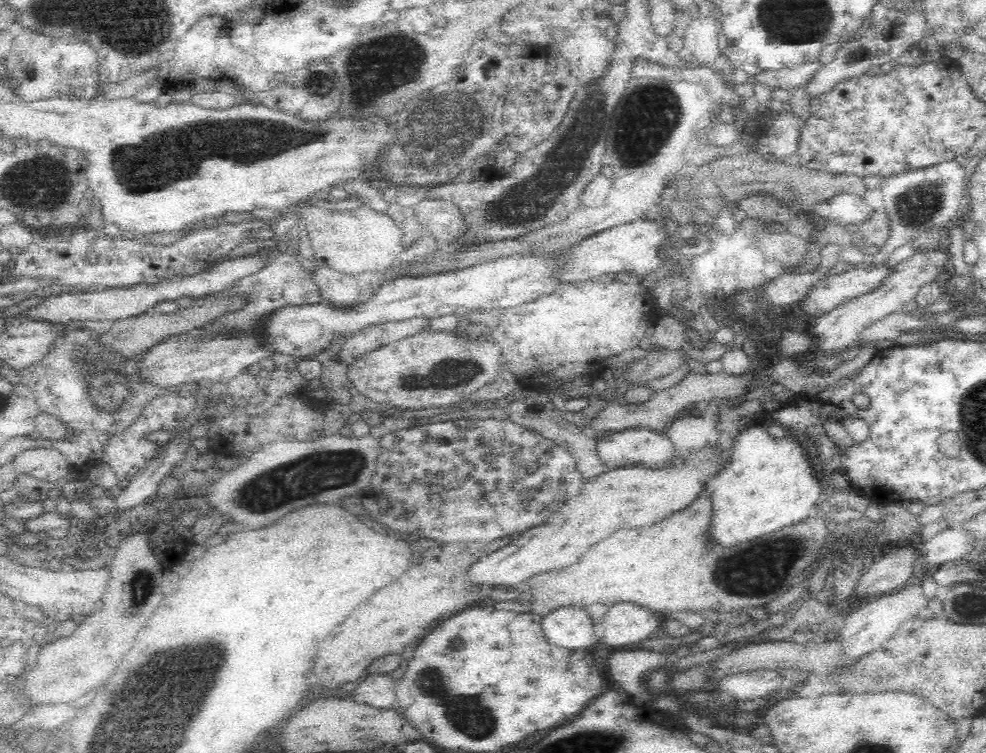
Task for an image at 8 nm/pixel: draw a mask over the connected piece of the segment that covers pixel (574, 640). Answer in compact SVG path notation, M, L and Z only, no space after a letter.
M562 604L562 608L548 612L544 608L544 632L554 644L562 644L566 648L585 649L590 651L591 646L601 642L598 638L598 627L592 622L587 608L574 604Z

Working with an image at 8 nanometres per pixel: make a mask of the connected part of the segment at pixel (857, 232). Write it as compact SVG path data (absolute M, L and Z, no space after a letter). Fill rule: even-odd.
M876 203L868 218L864 218L848 234L851 245L860 253L878 251L886 242L888 236L888 221L882 207Z

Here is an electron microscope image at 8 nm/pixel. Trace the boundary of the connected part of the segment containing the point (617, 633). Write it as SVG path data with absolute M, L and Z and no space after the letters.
M618 602L608 606L600 631L604 634L605 650L636 647L652 633L659 633L661 619L648 608L632 602Z

